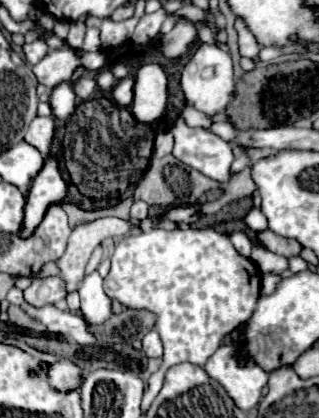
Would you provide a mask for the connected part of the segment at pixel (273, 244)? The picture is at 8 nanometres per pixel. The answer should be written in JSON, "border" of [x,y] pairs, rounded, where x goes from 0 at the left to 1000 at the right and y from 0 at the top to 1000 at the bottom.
{"border":[[[824,553],[812,557],[812,577],[856,605],[875,605],[875,610],[893,610],[893,615],[931,615],[944,610],[950,591],[944,581],[931,581],[931,572],[900,572],[900,567],[881,567],[856,553]]]}

